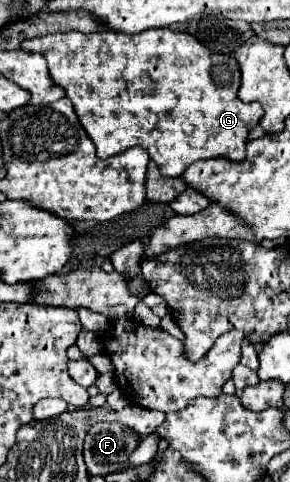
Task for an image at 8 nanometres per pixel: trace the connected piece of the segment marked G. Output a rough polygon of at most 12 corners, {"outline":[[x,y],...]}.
{"outline":[[170,28],[24,40],[98,150],[246,158],[240,68]]}

